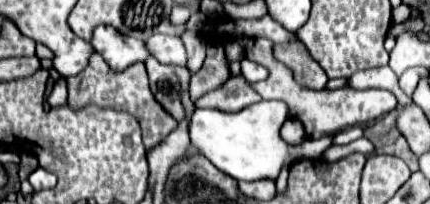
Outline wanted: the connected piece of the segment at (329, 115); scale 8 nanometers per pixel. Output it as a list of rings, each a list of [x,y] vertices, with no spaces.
[[[248,39],[248,45],[246,45],[246,59],[254,61],[254,63],[260,63],[268,69],[268,79],[264,81],[258,81],[258,83],[250,83],[250,87],[262,95],[262,99],[282,99],[286,105],[288,105],[288,113],[290,117],[298,119],[304,129],[306,129],[306,135],[310,139],[318,139],[318,137],[324,137],[324,135],[334,135],[336,131],[344,129],[344,127],[354,127],[354,125],[360,125],[362,121],[372,121],[376,117],[380,117],[382,113],[388,113],[390,109],[394,109],[398,105],[396,97],[392,91],[388,89],[352,89],[352,87],[342,87],[342,89],[320,89],[320,91],[314,91],[314,89],[308,89],[308,87],[300,87],[292,75],[290,75],[290,69],[284,67],[280,61],[274,59],[272,55],[272,41],[268,39]]]

